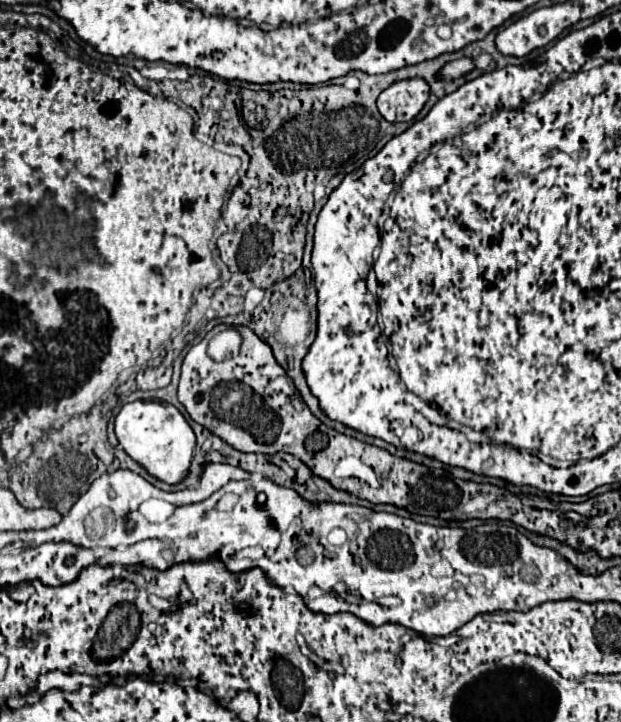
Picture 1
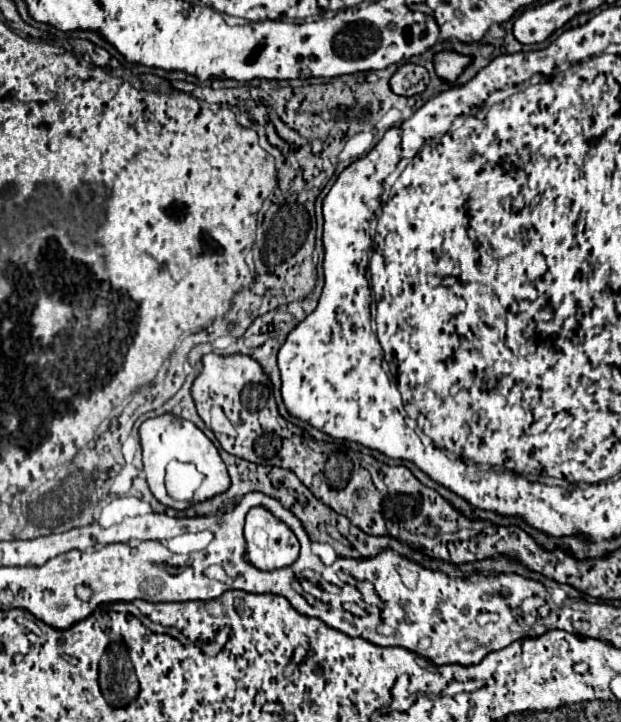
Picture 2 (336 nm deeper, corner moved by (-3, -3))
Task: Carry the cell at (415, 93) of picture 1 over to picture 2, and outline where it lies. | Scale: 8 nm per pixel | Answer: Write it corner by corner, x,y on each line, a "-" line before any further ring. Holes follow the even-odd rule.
417,64
399,66
389,82
393,94
405,96
405,98
421,94
427,88
427,84
429,84
429,72

